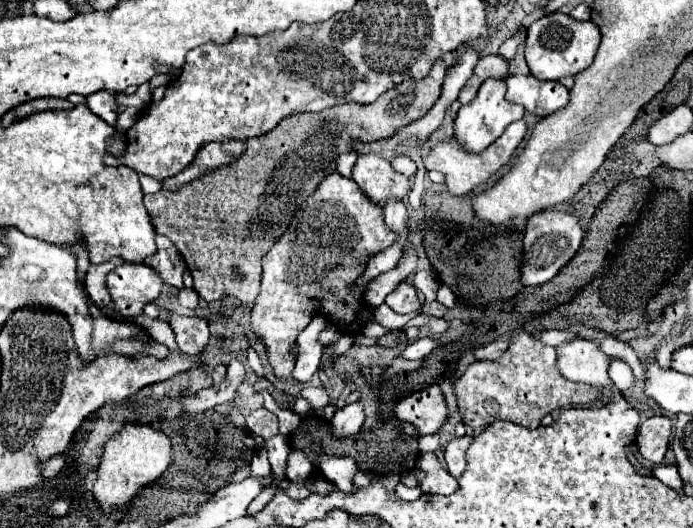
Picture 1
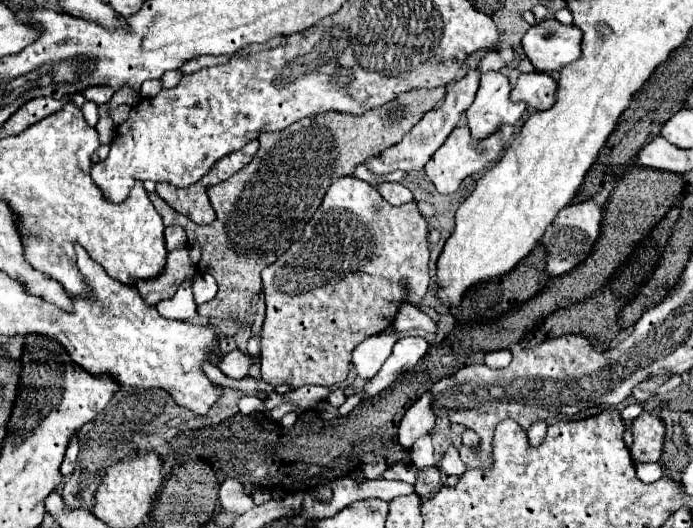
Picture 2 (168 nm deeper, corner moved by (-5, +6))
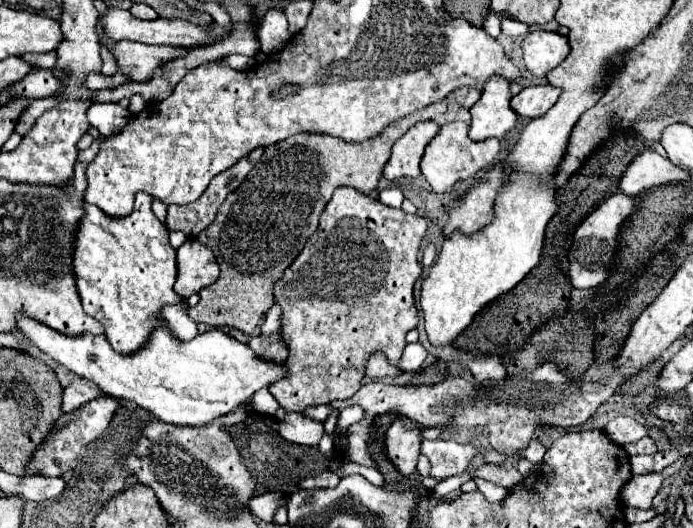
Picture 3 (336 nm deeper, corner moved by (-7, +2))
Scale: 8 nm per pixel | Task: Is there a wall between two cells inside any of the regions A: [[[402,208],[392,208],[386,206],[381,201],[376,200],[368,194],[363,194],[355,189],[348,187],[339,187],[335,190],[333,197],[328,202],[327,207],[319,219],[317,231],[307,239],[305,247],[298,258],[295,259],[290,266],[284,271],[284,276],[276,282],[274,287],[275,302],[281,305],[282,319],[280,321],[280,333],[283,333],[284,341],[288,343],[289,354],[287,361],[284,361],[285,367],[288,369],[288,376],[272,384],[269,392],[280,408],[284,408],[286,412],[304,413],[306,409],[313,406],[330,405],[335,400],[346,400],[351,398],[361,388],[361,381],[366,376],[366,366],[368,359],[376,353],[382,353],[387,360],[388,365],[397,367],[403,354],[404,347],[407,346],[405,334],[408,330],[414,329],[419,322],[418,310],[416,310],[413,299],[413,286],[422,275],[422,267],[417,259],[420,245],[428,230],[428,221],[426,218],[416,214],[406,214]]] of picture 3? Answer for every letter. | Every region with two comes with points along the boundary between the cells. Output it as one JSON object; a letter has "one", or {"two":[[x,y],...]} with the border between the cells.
{"A":"one"}

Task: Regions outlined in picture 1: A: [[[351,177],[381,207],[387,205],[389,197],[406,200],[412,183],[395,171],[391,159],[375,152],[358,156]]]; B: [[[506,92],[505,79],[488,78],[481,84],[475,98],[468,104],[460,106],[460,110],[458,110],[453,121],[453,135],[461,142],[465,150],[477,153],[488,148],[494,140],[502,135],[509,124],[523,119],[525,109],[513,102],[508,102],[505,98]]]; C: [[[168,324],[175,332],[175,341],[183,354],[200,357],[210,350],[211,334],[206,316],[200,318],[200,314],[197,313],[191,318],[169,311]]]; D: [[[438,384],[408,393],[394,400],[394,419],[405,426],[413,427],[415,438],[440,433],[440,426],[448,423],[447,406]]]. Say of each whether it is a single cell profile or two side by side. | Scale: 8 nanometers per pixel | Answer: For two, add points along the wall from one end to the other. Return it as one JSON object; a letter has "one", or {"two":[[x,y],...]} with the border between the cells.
{"A":"one","B":"one","C":"one","D":"one"}

